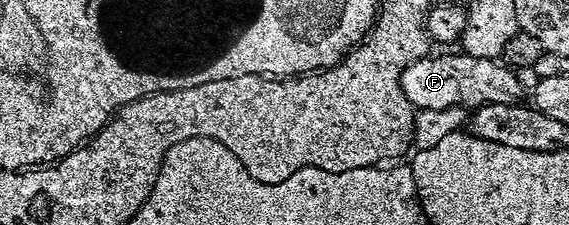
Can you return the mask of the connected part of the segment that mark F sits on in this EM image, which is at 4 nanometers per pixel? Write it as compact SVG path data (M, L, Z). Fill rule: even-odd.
M449 51L446 57L426 55L401 72L401 89L414 110L446 109L447 107L476 107L487 103L520 102L523 90L516 72L492 57L473 57L464 51Z

